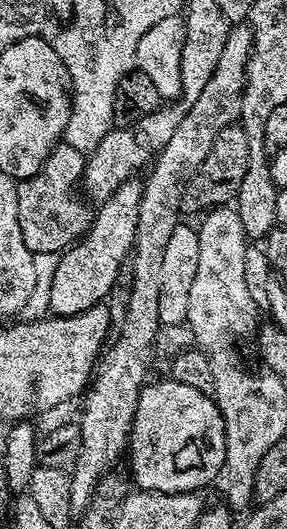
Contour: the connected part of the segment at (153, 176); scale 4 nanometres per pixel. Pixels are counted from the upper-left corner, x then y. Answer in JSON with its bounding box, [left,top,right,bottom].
[69,24,253,512]

